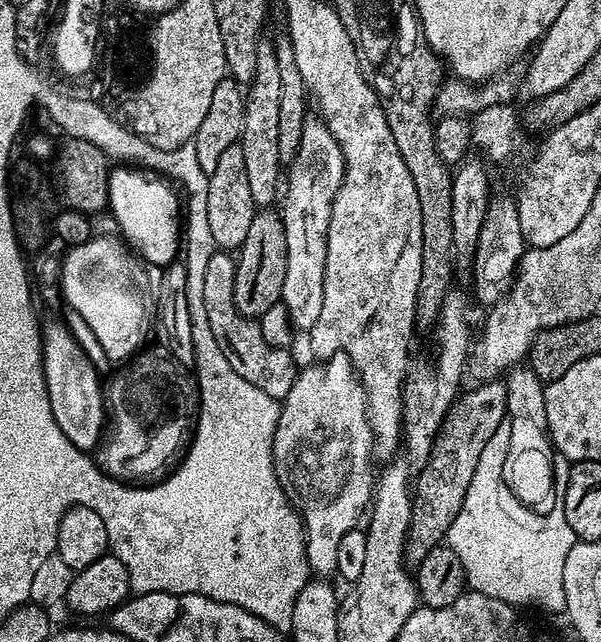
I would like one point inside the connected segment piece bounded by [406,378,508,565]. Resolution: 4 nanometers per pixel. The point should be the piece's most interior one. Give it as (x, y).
(440, 488)

